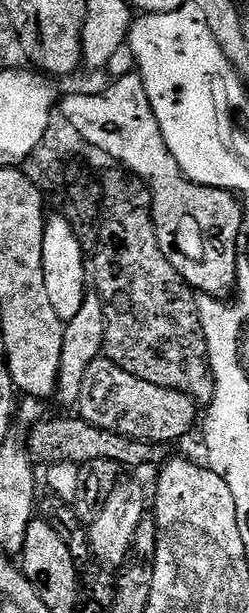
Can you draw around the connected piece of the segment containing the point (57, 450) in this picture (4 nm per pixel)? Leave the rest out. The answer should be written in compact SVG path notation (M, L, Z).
M80 416L53 417L50 421L41 421L33 430L27 433L27 448L34 462L48 467L55 463L70 461L76 465L86 465L95 459L107 459L116 465L154 465L160 466L170 460L170 446L168 444L155 445L151 441L131 439L127 435L119 435L115 431L107 431L95 427L91 423L82 421Z

